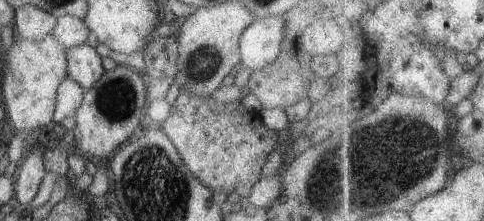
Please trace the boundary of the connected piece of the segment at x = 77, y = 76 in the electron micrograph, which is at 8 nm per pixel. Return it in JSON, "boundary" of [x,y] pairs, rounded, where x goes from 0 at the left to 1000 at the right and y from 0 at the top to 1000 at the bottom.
{"boundary":[[[178,195],[136,217],[134,267],[138,339],[174,407],[217,330],[202,240]]]}

